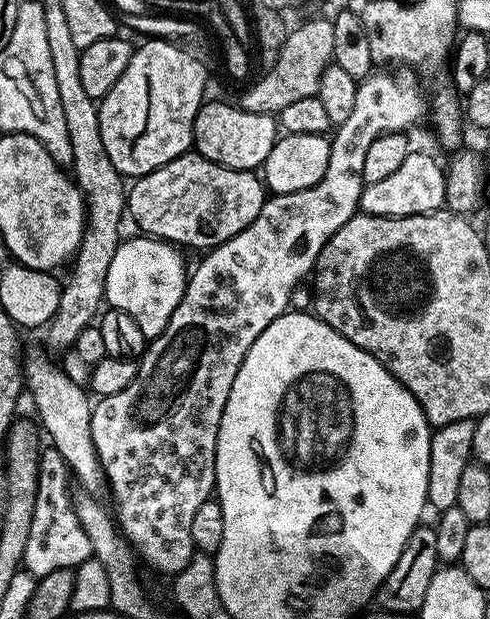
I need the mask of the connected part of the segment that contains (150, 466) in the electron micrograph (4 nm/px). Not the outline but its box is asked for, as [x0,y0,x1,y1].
[92,67,428,575]

